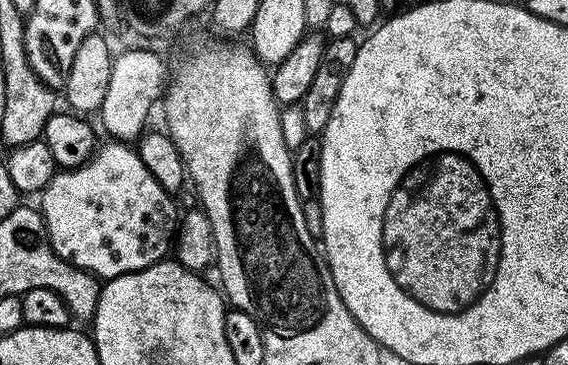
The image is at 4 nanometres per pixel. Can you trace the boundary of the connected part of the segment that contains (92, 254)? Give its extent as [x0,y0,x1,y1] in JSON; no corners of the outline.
[37,140,177,279]

